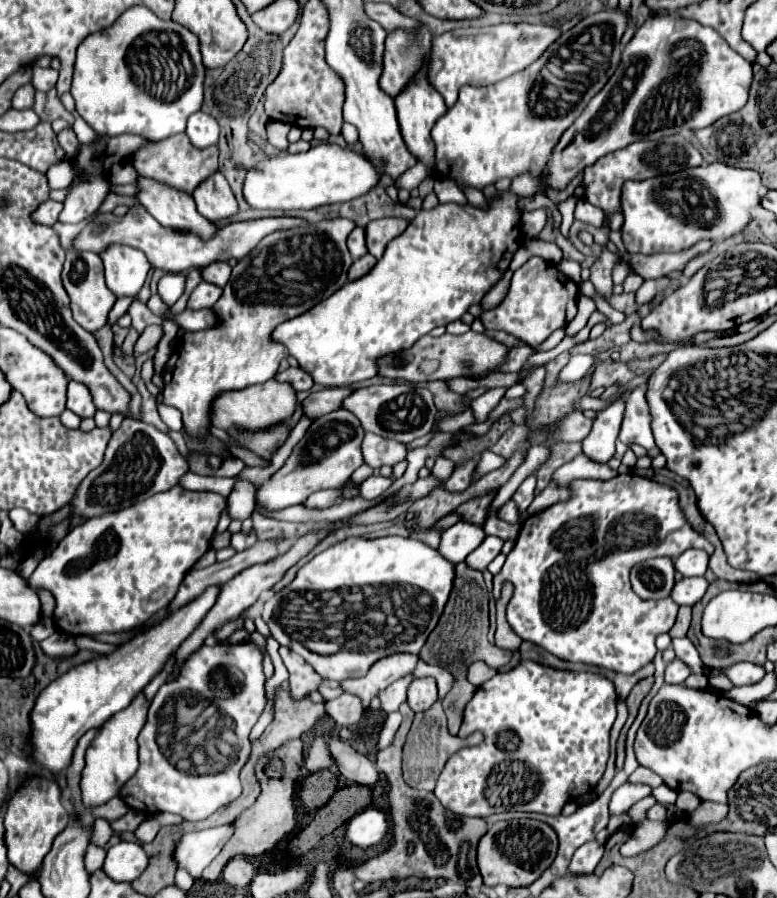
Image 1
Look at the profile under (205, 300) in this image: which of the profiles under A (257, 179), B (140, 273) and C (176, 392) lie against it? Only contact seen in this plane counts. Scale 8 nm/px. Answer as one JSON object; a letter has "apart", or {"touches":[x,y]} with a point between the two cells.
{"A":"apart","B":"apart","C":{"touches":[218,298]}}

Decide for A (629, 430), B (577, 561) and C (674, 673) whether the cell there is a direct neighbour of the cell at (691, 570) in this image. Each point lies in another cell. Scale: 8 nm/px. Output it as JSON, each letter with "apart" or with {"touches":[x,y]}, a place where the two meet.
{"A":"apart","B":{"touches":[694,548]},"C":"apart"}

